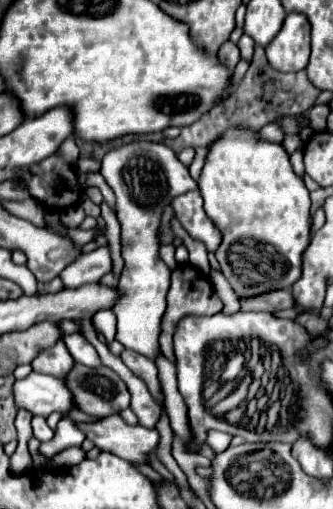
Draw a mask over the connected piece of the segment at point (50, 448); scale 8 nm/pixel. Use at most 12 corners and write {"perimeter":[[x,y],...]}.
{"perimeter":[[62,417],[52,441],[40,445],[40,453],[52,459],[66,447],[80,447],[86,435],[76,421]]}

